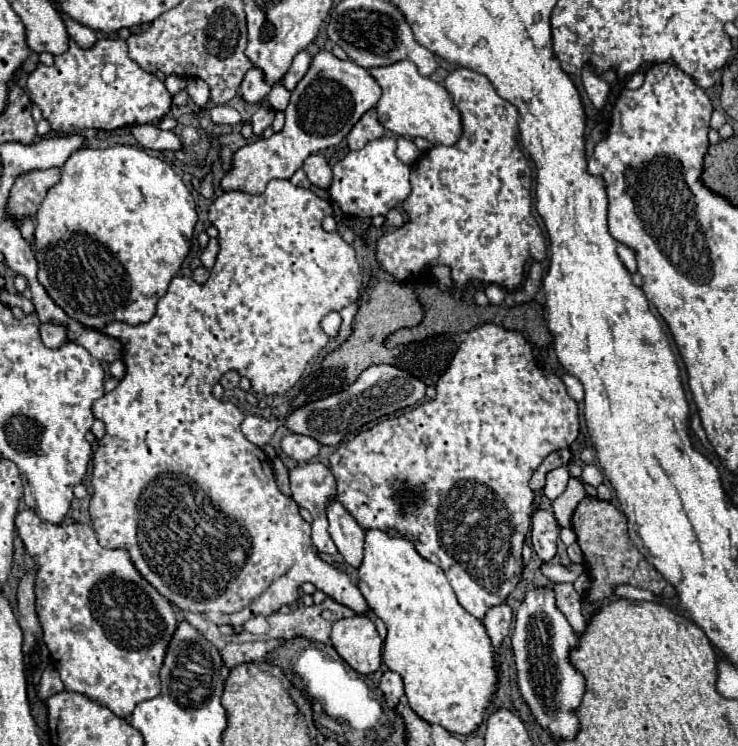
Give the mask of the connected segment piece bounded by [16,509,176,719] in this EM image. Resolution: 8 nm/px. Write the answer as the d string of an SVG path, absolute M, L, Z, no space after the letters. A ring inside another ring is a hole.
M24 509L16 515L16 531L24 541L24 549L40 565L36 575L36 613L44 631L44 643L66 689L82 693L126 719L134 711L134 705L160 693L158 669L162 667L166 641L170 641L176 625L176 615L168 599L136 571L124 549L100 547L90 525L50 525L32 509Z

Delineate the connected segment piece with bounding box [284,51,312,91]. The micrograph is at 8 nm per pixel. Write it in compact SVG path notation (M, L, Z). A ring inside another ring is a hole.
M300 51L300 53L294 57L288 73L284 75L284 87L286 87L288 91L292 91L294 85L306 75L306 69L310 67L310 61L312 61L312 55L310 55L308 51Z

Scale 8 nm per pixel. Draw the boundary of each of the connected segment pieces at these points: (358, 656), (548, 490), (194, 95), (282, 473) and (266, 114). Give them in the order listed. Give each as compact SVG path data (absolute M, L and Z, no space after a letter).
M366 615L336 621L330 641L338 655L358 673L368 675L378 671L382 663L382 639Z
M556 467L552 471L546 473L546 485L544 485L544 495L554 501L556 497L560 497L566 489L566 483L568 483L568 471L566 467Z
M188 77L186 79L186 91L190 95L190 99L200 107L200 109L206 109L208 101L210 101L210 87L198 79L198 77Z
M278 457L272 461L272 467L274 467L276 481L278 481L278 489L280 489L284 495L290 495L290 489L288 489L288 469L284 467L284 463L282 463Z
M260 105L258 113L252 115L252 127L254 127L254 135L262 135L262 131L272 125L274 121L274 109L270 109L268 105Z

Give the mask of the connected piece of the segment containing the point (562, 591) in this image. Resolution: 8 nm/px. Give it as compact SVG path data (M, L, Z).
M556 583L554 585L554 595L556 595L556 607L564 613L568 623L576 633L584 633L586 629L586 619L582 615L580 607L580 595L574 591L572 583Z

